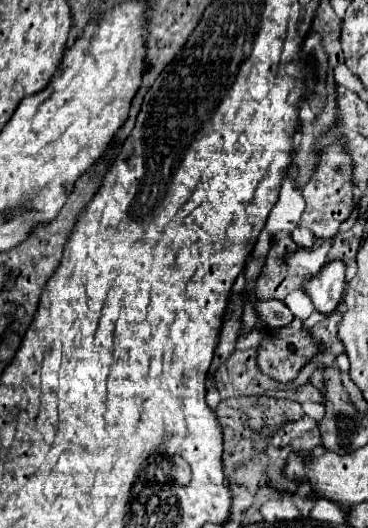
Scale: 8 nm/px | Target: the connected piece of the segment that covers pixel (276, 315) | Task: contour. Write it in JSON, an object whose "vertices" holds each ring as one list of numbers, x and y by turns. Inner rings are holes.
{"vertices":[[257,301,255,309,259,313,259,317,263,319,263,323,271,329,279,329,285,327,287,323,291,323,295,319,295,315,289,311,289,307,283,301]]}

